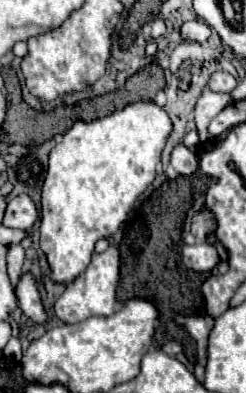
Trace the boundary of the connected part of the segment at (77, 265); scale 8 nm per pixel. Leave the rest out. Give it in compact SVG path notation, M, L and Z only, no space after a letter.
M140 101L90 123L76 121L72 129L64 133L62 141L52 147L48 173L40 197L40 249L46 253L50 279L54 283L72 283L88 267L96 241L102 237L110 237L122 228L138 195L142 195L146 187L154 181L156 165L160 161L160 153L166 145L166 137L170 135L170 131L172 123L166 111L152 101Z

